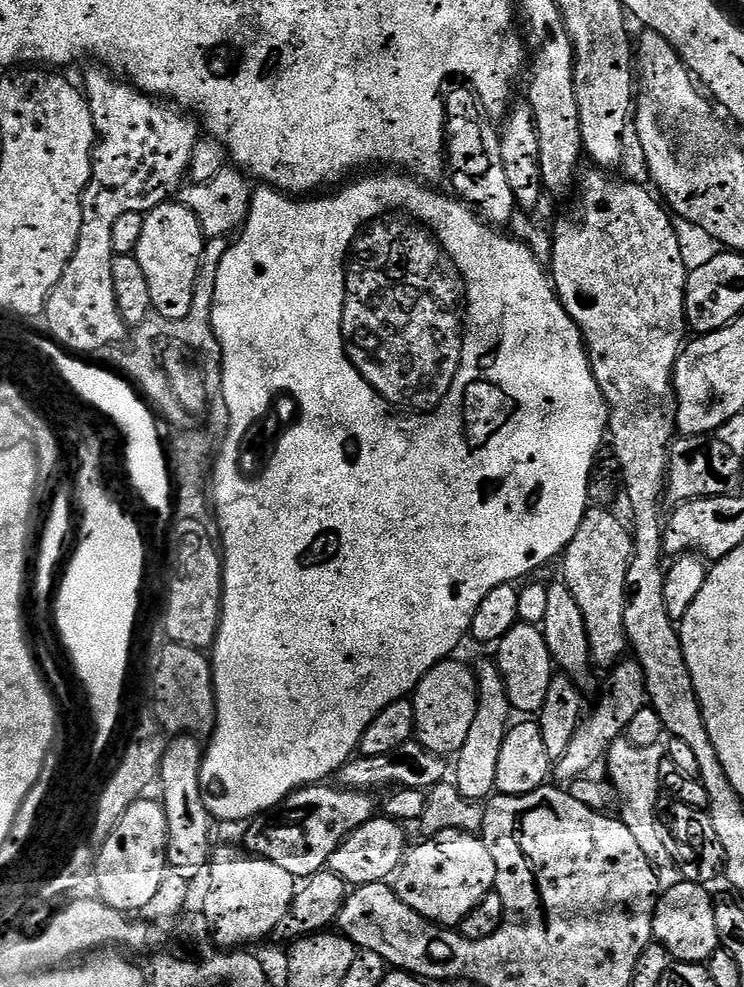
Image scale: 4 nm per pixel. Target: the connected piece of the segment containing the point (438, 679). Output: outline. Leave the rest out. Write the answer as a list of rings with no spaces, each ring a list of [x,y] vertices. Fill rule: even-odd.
[[[456,658],[443,660],[422,678],[411,701],[416,711],[415,739],[426,746],[426,750],[445,758],[460,751],[466,742],[466,734],[470,734],[470,725],[474,723],[476,678],[477,673],[459,664]]]

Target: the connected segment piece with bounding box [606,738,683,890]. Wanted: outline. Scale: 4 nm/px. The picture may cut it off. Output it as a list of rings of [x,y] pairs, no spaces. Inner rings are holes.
[[[627,738],[614,741],[608,747],[606,757],[609,776],[607,779],[615,789],[617,797],[621,801],[624,799],[624,813],[622,813],[624,824],[630,830],[630,834],[634,834],[642,854],[646,855],[652,868],[655,869],[662,890],[672,889],[674,886],[680,885],[683,880],[681,872],[671,860],[660,836],[658,809],[662,804],[660,771],[664,759],[666,759],[666,748],[663,743],[654,746],[634,746],[634,742]]]

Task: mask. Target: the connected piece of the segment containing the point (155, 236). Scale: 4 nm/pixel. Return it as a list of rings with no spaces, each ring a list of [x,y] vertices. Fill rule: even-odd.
[[[165,202],[157,208],[148,209],[142,226],[142,238],[138,238],[134,255],[138,266],[142,266],[146,274],[152,310],[159,319],[181,320],[190,314],[205,243],[206,237],[198,218],[184,204]]]

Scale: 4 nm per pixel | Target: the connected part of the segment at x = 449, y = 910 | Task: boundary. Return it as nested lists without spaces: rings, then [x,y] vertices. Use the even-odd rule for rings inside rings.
[[[458,829],[442,830],[438,835],[421,839],[420,842],[421,844],[417,848],[416,845],[409,847],[404,854],[404,860],[396,870],[394,887],[398,898],[402,898],[402,902],[406,902],[406,906],[410,906],[410,910],[422,914],[422,918],[426,918],[429,925],[459,926],[466,918],[466,914],[470,914],[470,910],[474,910],[474,906],[478,906],[478,902],[482,902],[484,895],[495,889],[494,858],[490,858],[490,850],[486,850],[483,839],[479,835],[460,832]]]

